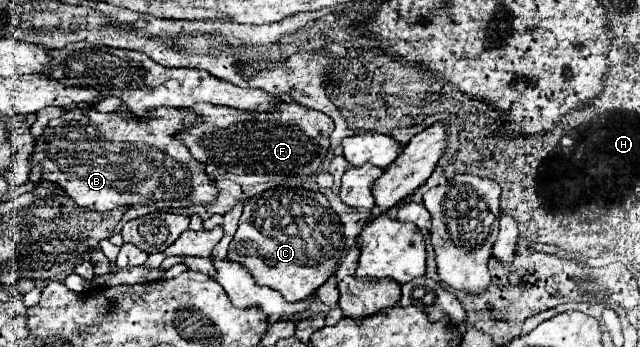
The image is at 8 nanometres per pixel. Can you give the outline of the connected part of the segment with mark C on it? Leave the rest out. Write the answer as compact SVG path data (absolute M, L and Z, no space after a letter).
M270 188L258 196L246 200L238 230L230 242L228 258L240 262L254 276L258 286L268 286L282 294L286 302L298 302L316 292L338 268L346 250L346 238L342 232L340 216L330 208L324 194L306 188Z

